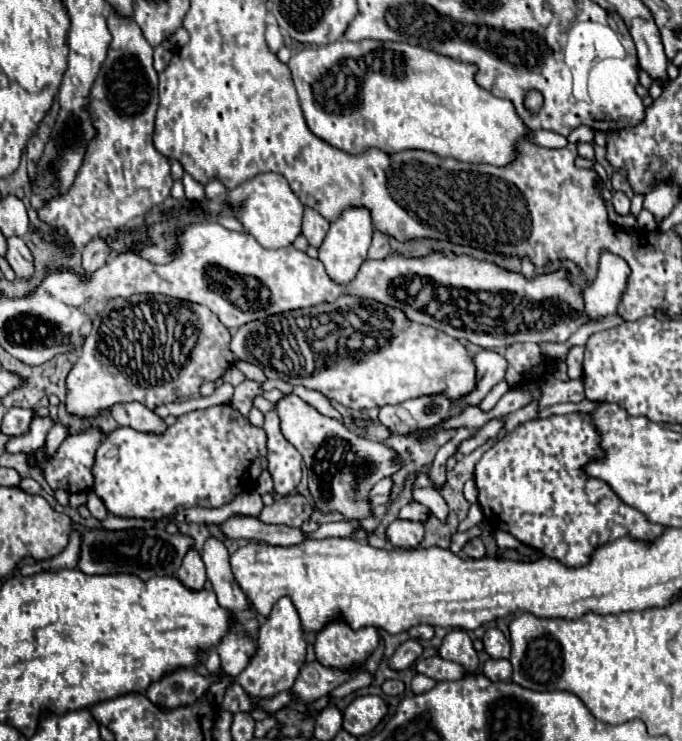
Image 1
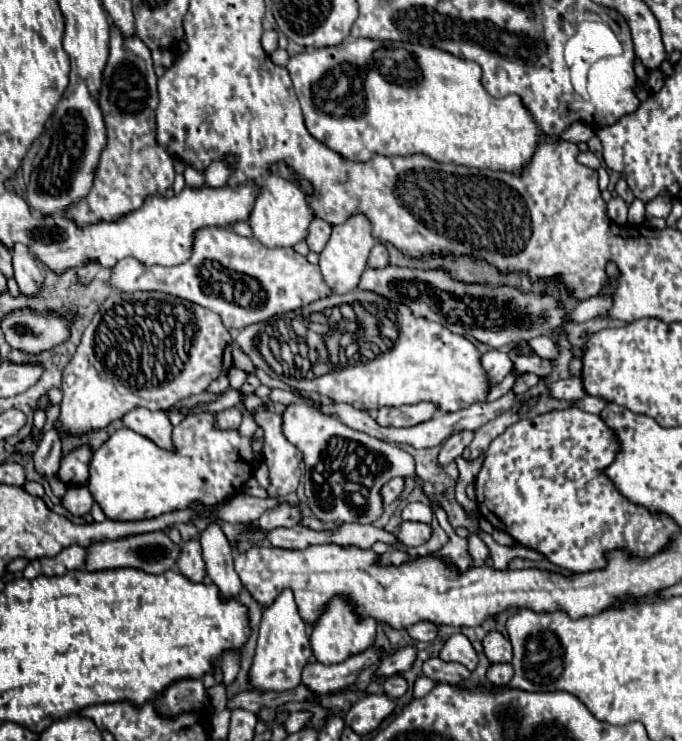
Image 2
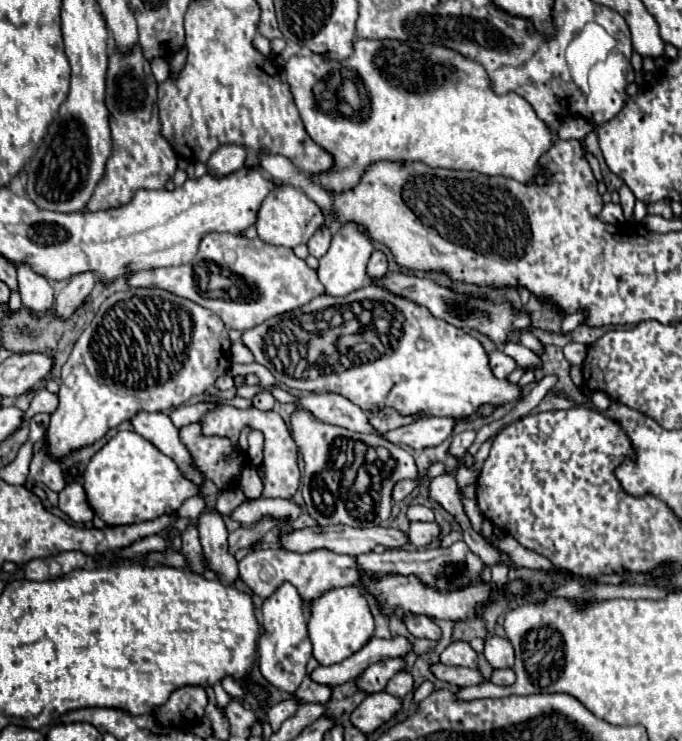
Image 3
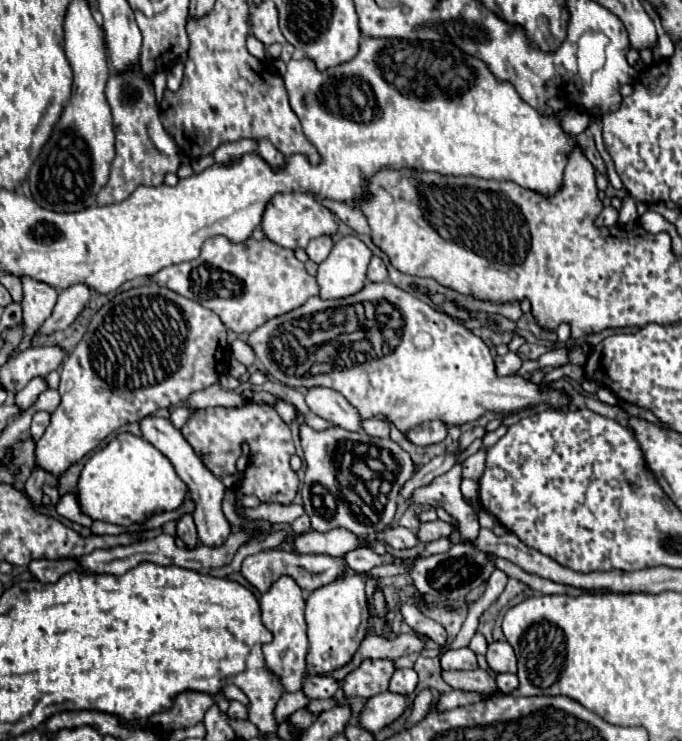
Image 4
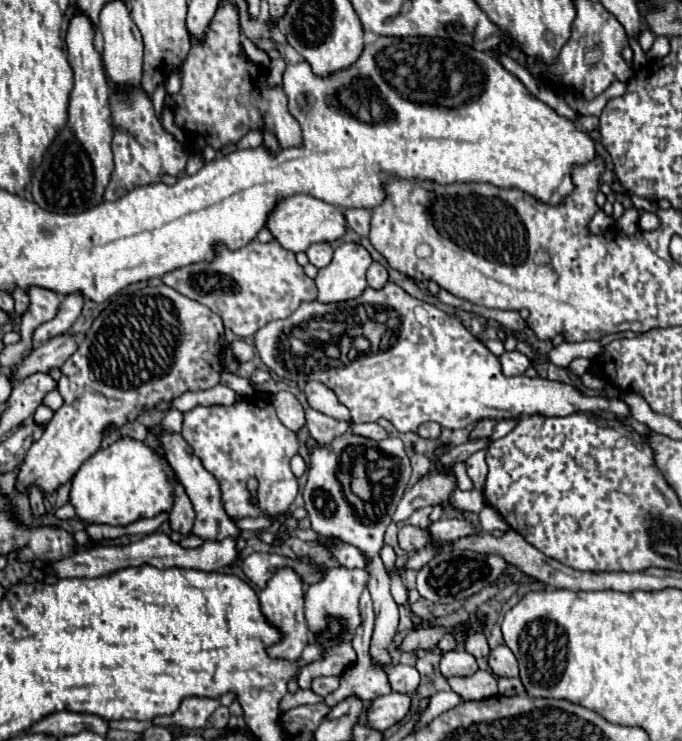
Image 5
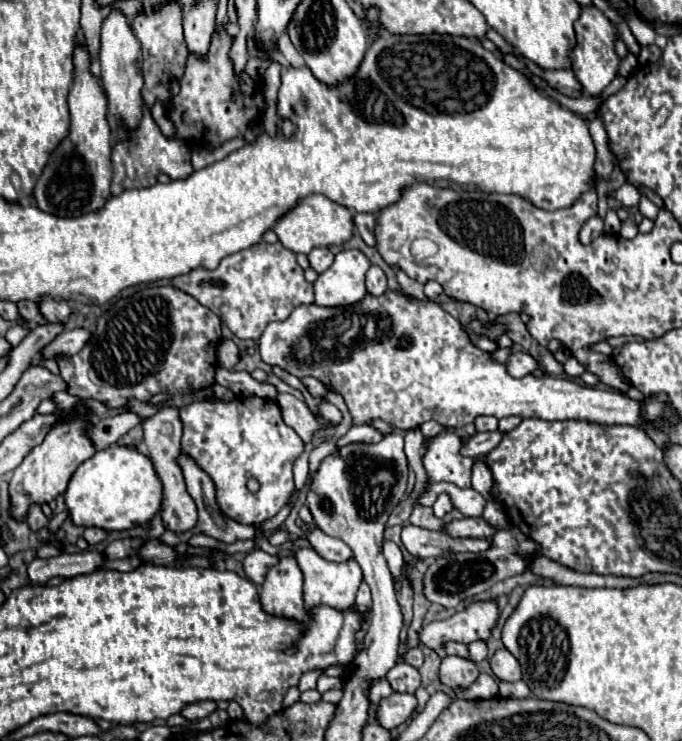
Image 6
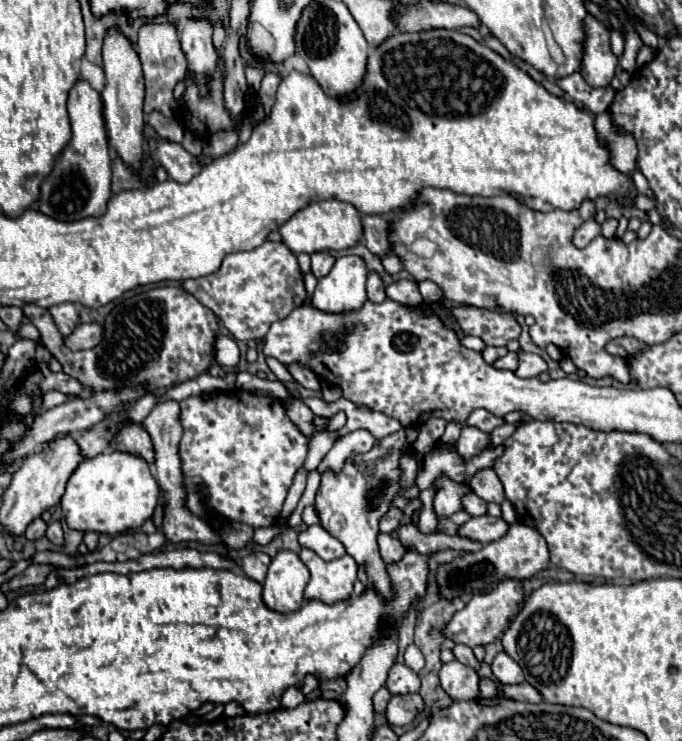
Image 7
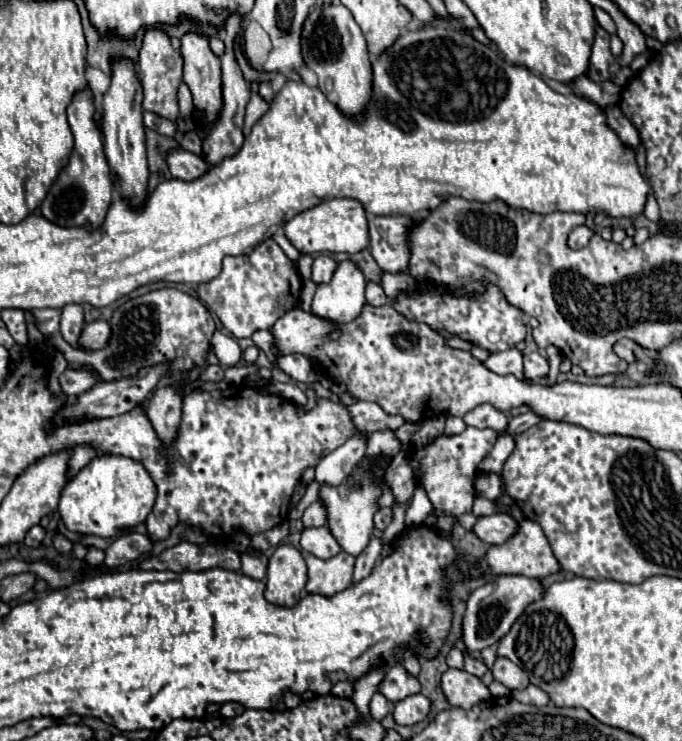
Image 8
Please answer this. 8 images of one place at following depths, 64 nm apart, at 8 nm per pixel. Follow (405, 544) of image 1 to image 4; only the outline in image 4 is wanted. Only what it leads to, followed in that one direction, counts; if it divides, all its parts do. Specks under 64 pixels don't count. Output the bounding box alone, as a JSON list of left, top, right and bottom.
[418,520,458,544]

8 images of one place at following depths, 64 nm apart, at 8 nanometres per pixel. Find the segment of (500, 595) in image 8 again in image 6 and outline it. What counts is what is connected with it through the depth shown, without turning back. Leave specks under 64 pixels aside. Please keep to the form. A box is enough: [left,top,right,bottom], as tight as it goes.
[420,600,500,650]

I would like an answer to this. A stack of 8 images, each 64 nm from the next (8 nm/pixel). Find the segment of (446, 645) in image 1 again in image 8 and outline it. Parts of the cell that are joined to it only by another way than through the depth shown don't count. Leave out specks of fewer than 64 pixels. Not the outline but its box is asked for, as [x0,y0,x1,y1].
[442,670,492,710]

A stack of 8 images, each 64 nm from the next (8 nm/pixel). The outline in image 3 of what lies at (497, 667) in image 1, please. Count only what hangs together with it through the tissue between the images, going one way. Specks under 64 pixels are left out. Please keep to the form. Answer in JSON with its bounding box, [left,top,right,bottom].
[490,668,516,686]

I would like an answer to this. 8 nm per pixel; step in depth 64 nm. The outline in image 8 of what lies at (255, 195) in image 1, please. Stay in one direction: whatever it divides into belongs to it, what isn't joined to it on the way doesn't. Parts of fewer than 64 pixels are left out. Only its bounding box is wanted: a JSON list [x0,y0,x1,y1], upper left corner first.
[284,198,370,254]

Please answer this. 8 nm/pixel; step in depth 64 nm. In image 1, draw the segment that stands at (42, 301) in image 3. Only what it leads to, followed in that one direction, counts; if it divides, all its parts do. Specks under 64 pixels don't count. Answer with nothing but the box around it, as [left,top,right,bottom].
[6,238,34,280]

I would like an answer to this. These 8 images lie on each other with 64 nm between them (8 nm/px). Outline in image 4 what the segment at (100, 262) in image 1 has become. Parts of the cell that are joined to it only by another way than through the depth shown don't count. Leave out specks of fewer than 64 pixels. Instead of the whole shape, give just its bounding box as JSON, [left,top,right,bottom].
[38,284,90,336]

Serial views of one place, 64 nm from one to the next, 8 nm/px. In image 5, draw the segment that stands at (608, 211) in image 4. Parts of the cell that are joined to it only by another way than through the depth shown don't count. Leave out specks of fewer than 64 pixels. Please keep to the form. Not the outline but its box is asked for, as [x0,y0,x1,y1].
[588,210,614,236]

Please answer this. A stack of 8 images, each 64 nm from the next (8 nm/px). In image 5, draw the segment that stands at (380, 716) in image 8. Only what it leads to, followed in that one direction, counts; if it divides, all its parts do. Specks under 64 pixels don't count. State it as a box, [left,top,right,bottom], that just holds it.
[324,588,392,706]

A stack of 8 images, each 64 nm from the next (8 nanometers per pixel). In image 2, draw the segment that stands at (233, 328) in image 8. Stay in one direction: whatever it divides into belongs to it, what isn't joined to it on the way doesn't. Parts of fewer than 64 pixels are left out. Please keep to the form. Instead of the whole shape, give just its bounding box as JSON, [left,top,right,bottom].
[110,228,332,330]

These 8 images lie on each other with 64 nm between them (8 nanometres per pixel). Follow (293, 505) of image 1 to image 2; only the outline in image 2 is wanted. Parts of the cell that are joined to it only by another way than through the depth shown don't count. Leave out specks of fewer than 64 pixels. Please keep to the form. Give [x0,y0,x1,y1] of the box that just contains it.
[260,502,300,530]

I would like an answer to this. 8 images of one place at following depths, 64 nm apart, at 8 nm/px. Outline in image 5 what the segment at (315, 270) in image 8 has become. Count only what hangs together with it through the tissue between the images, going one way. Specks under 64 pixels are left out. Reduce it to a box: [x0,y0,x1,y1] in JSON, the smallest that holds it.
[306,242,334,268]

